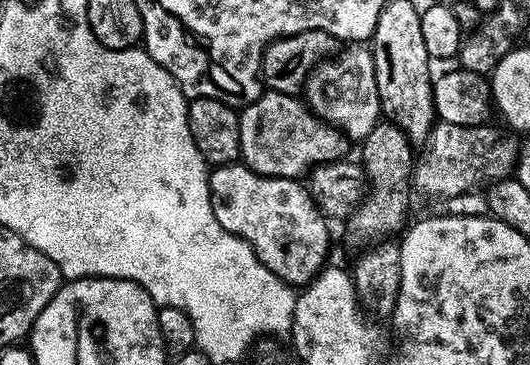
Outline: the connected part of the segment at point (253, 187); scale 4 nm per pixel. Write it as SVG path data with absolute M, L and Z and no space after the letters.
M237 161L224 167L212 167L208 184L210 205L214 205L218 225L251 245L262 265L283 283L307 285L324 270L330 223L316 208L303 182L260 175Z

